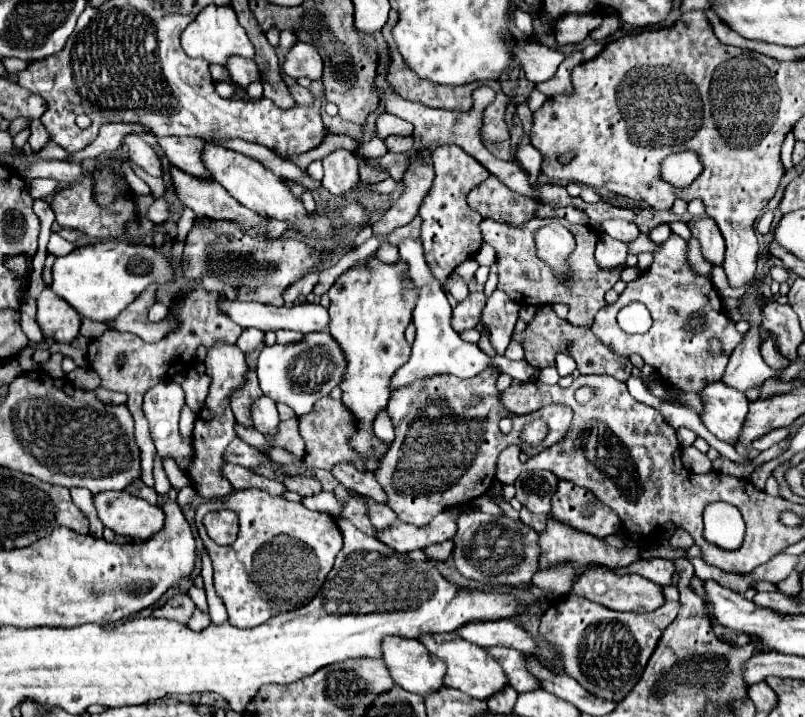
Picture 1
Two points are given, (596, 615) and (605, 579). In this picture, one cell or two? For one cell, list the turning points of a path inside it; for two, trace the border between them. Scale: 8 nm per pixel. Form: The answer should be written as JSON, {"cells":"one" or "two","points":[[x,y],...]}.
{"cells":"two","points":[[572,592],[606,608],[610,608],[610,610],[620,612],[653,612],[655,609],[661,608],[665,600]]}

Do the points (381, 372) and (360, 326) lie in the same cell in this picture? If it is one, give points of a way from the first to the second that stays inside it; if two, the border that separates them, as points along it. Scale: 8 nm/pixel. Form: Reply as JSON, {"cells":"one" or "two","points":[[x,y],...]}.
{"cells":"one","points":[[367,349]]}

